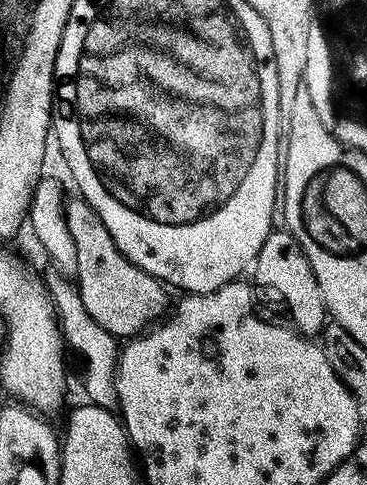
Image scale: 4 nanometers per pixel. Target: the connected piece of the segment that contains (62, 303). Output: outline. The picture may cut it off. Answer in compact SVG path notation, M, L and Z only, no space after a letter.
M50 267L46 273L44 271L41 278L47 287L47 294L53 304L56 318L63 321L64 344L70 349L70 352L72 349L75 354L83 359L81 383L87 395L86 400L103 410L116 412L119 407L119 400L116 395L114 373L115 362L118 361L118 340L93 322L92 317L85 311L84 304L81 303L78 286L72 280L62 276L55 267Z

